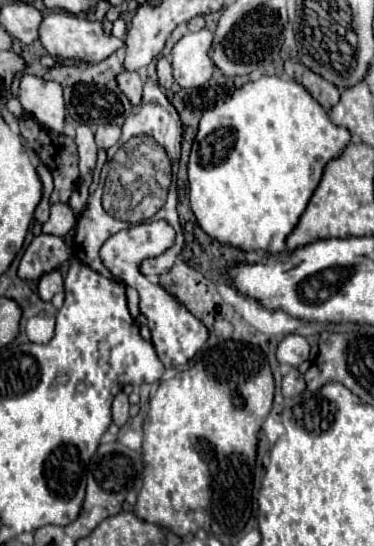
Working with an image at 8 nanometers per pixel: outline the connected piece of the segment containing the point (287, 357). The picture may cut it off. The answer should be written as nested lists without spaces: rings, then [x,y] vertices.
[[[287,335],[277,347],[277,361],[299,367],[309,357],[309,343],[301,335]]]

